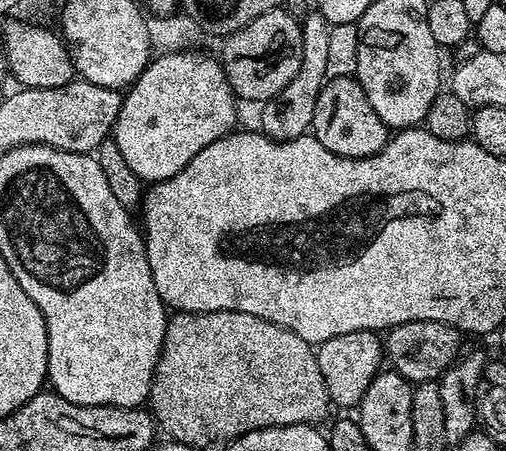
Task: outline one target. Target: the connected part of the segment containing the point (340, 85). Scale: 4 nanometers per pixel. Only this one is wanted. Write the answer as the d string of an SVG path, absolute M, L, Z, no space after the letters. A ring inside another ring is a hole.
M356 77L329 78L319 92L319 100L315 100L315 116L311 133L314 138L327 148L327 152L335 152L344 158L370 158L375 156L388 144L391 137L390 127L379 120L375 108L371 108L371 100L363 92Z

